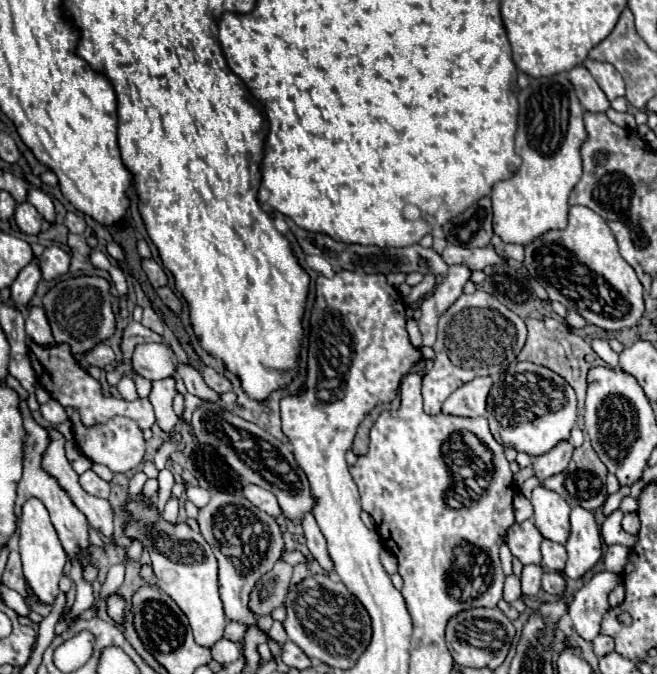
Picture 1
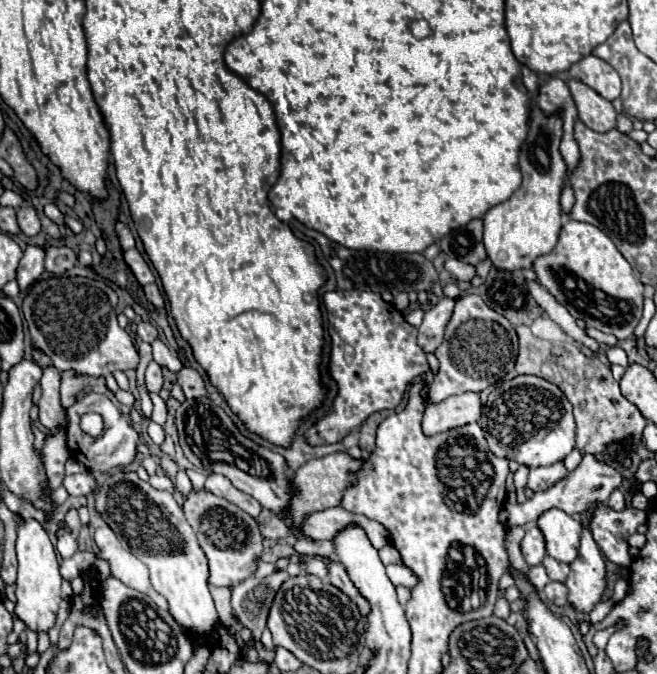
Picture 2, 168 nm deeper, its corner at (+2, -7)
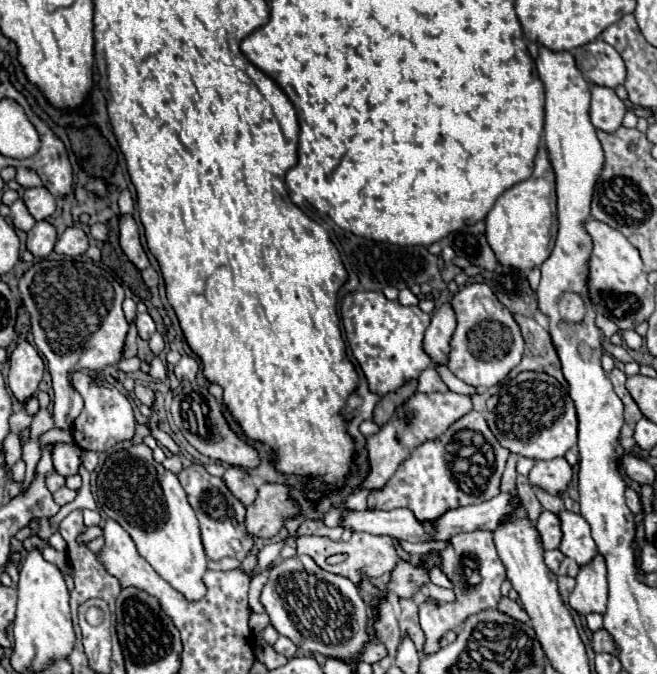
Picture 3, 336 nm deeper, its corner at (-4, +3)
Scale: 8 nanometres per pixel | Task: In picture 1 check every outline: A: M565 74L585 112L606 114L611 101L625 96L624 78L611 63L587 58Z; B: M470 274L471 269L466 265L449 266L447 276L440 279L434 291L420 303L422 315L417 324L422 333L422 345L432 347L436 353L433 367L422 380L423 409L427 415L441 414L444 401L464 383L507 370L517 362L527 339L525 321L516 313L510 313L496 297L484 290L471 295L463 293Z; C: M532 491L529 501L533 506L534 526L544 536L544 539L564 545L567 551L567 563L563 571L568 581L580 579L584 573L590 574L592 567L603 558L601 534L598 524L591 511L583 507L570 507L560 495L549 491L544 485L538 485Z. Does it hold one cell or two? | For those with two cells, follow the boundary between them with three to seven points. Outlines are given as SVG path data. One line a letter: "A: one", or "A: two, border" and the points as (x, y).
A: two, border (580, 65), (587, 70), (610, 102)
B: two, border (463, 293), (439, 317), (433, 347)
C: two, border (571, 507), (568, 518), (570, 530), (565, 546)

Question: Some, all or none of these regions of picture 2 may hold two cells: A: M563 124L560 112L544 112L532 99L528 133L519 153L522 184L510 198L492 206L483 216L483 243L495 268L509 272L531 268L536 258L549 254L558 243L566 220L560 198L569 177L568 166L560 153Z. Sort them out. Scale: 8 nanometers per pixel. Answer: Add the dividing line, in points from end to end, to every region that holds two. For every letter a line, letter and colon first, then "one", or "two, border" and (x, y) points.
A: one

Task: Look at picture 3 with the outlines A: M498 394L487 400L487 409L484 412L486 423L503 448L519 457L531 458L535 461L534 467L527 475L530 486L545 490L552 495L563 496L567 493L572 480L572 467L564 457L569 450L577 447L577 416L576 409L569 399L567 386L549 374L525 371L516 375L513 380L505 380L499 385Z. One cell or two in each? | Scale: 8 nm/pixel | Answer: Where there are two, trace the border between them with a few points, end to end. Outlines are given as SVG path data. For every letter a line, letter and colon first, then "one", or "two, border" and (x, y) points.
A: two, border (563, 457), (559, 456), (552, 459), (538, 459), (535, 461)

